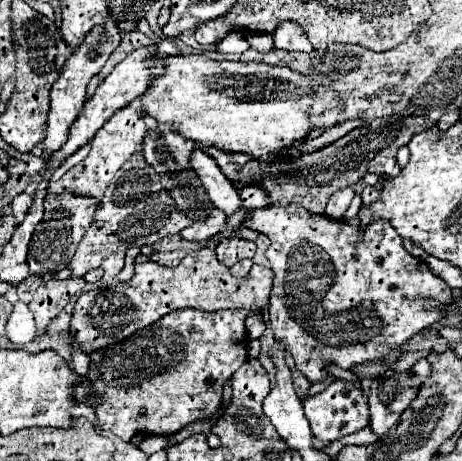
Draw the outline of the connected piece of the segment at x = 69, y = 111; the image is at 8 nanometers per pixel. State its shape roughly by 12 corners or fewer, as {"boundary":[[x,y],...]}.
{"boundary":[[108,16],[70,56],[50,92],[48,162],[78,118],[88,80],[102,70],[122,34]]}

